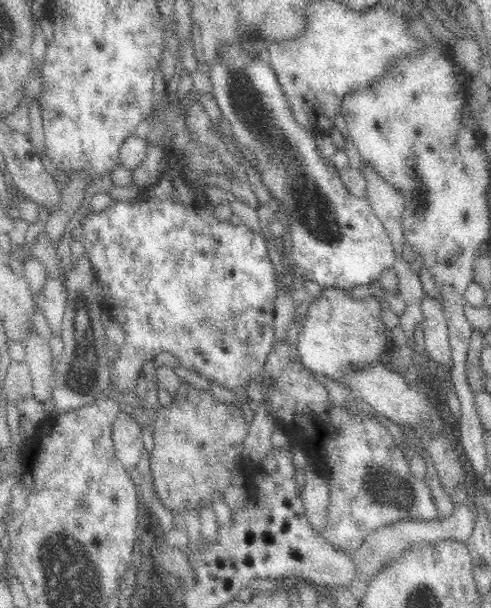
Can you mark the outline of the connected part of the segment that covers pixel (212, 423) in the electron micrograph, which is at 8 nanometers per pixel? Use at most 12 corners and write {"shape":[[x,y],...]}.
{"shape":[[182,383],[155,418],[151,474],[168,510],[224,491],[249,428]]}

